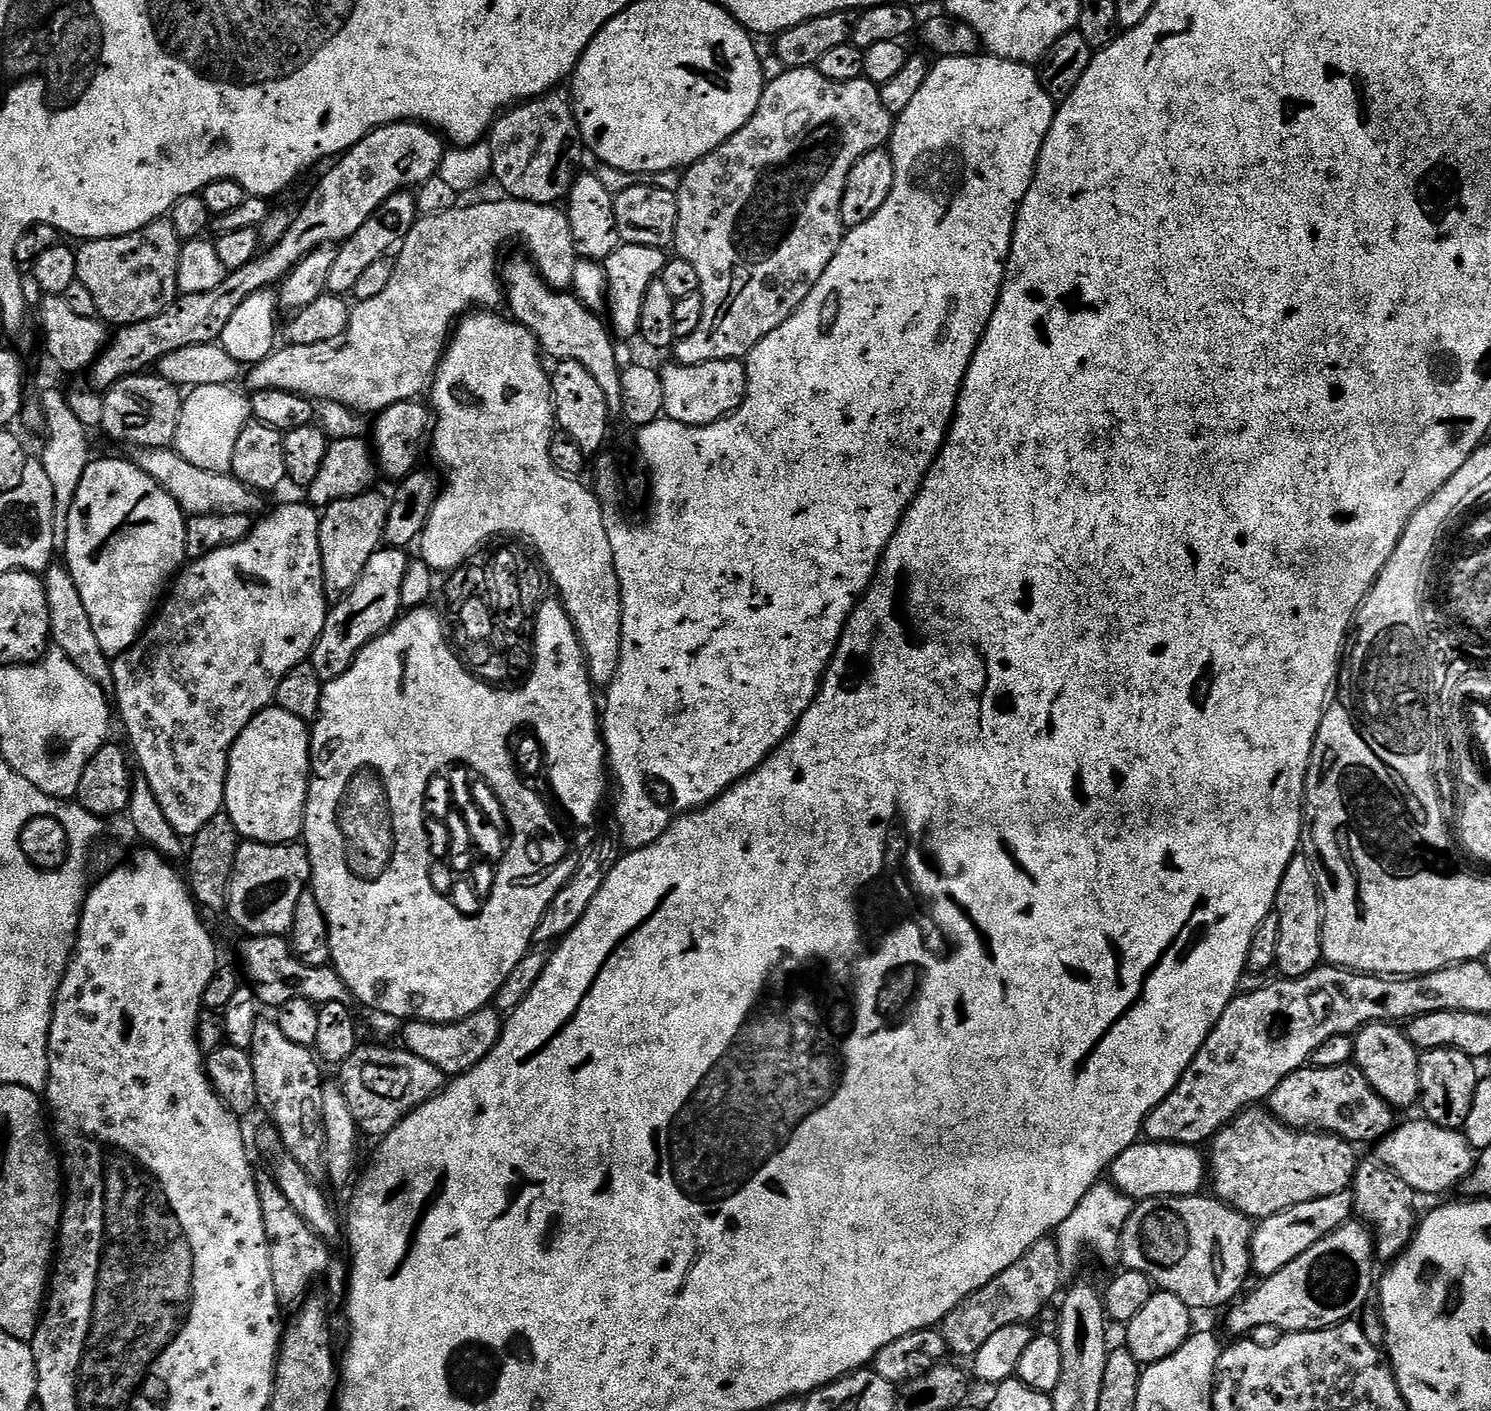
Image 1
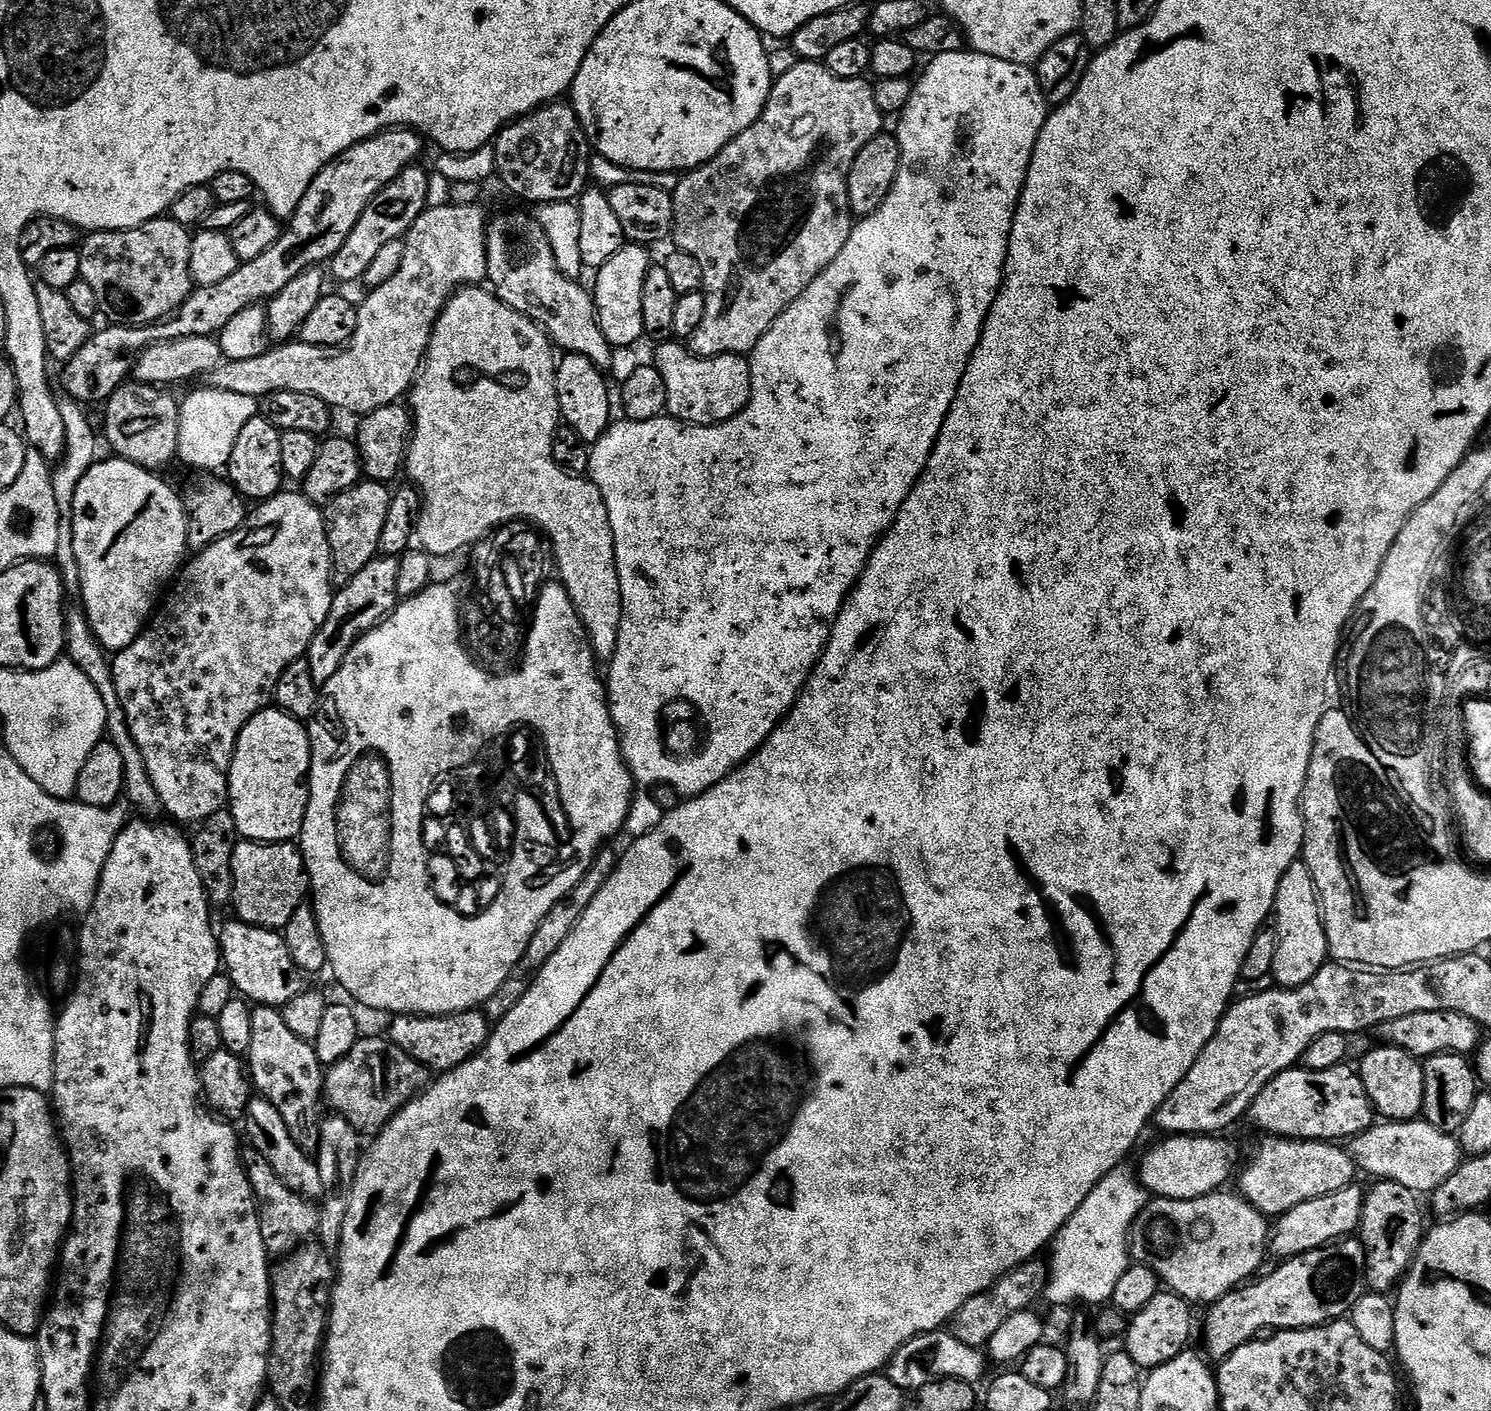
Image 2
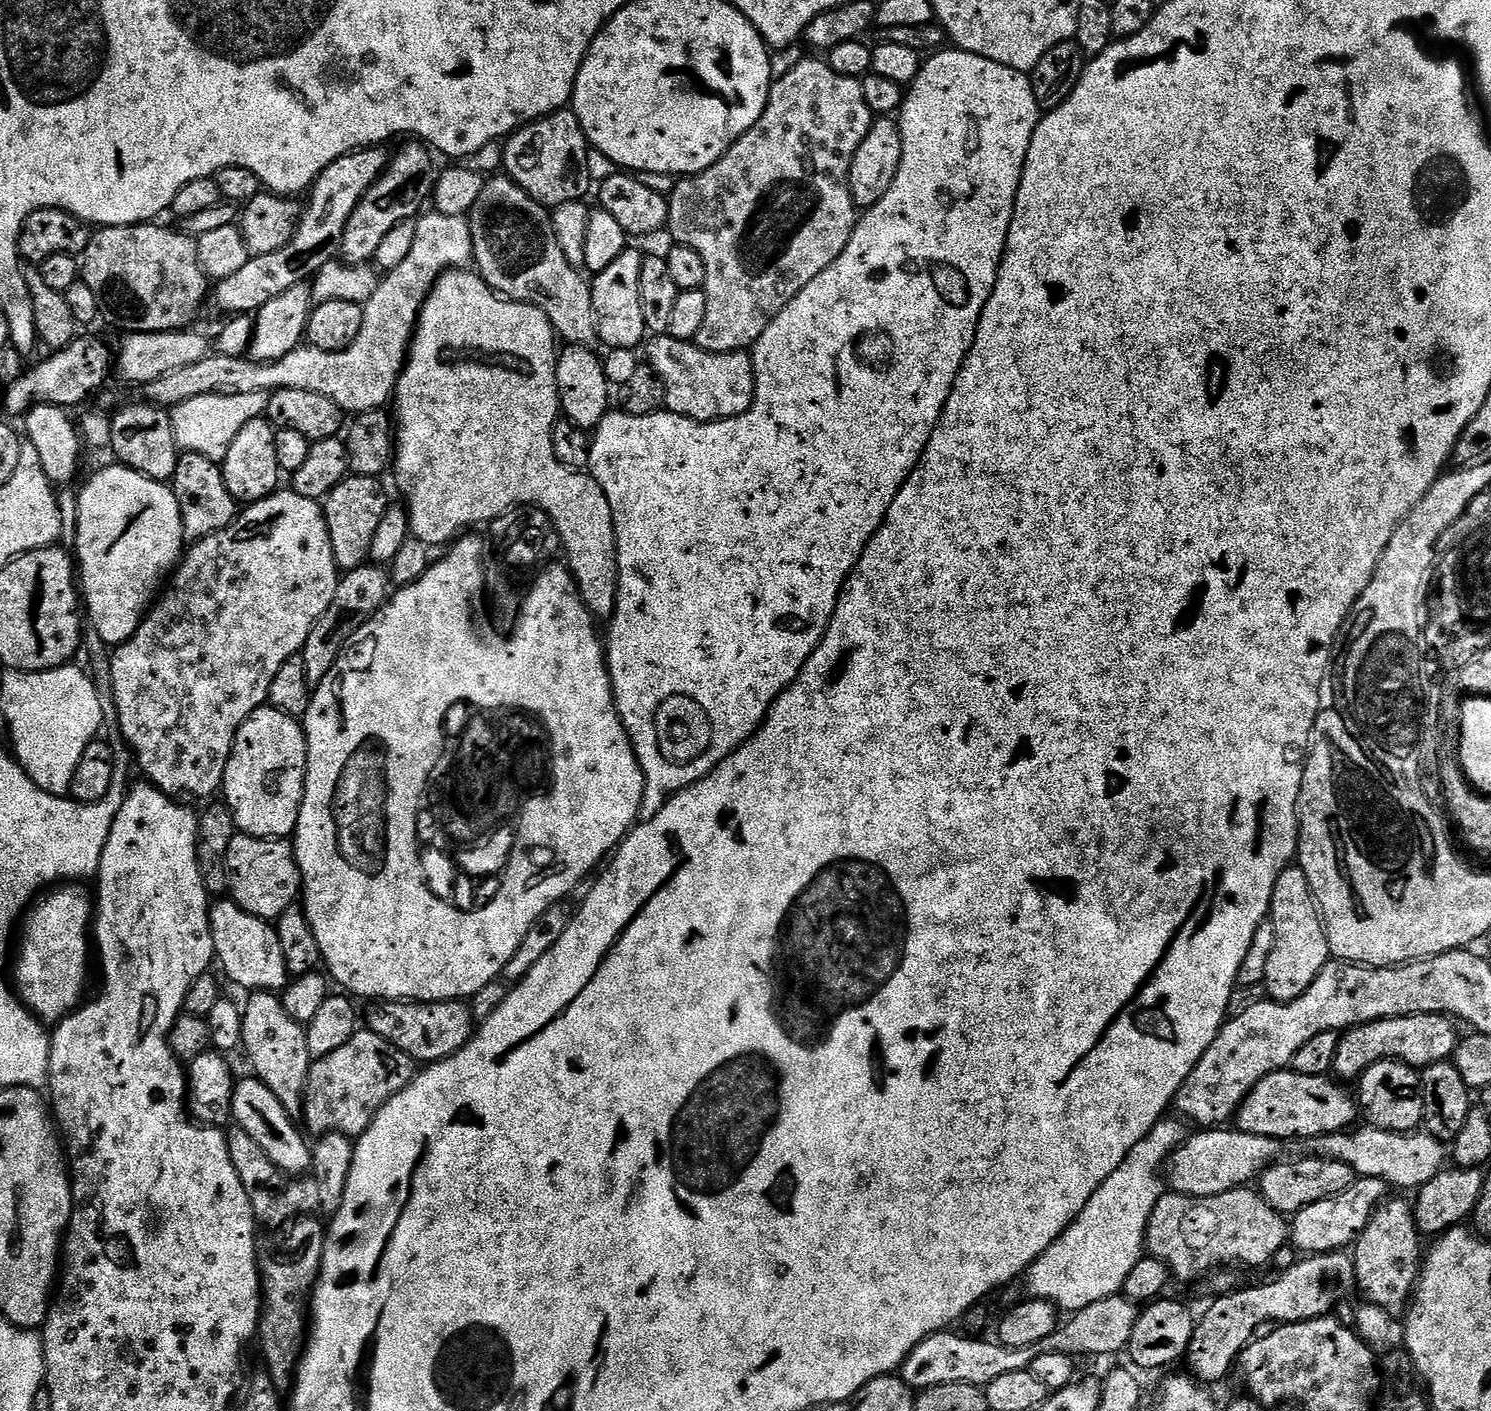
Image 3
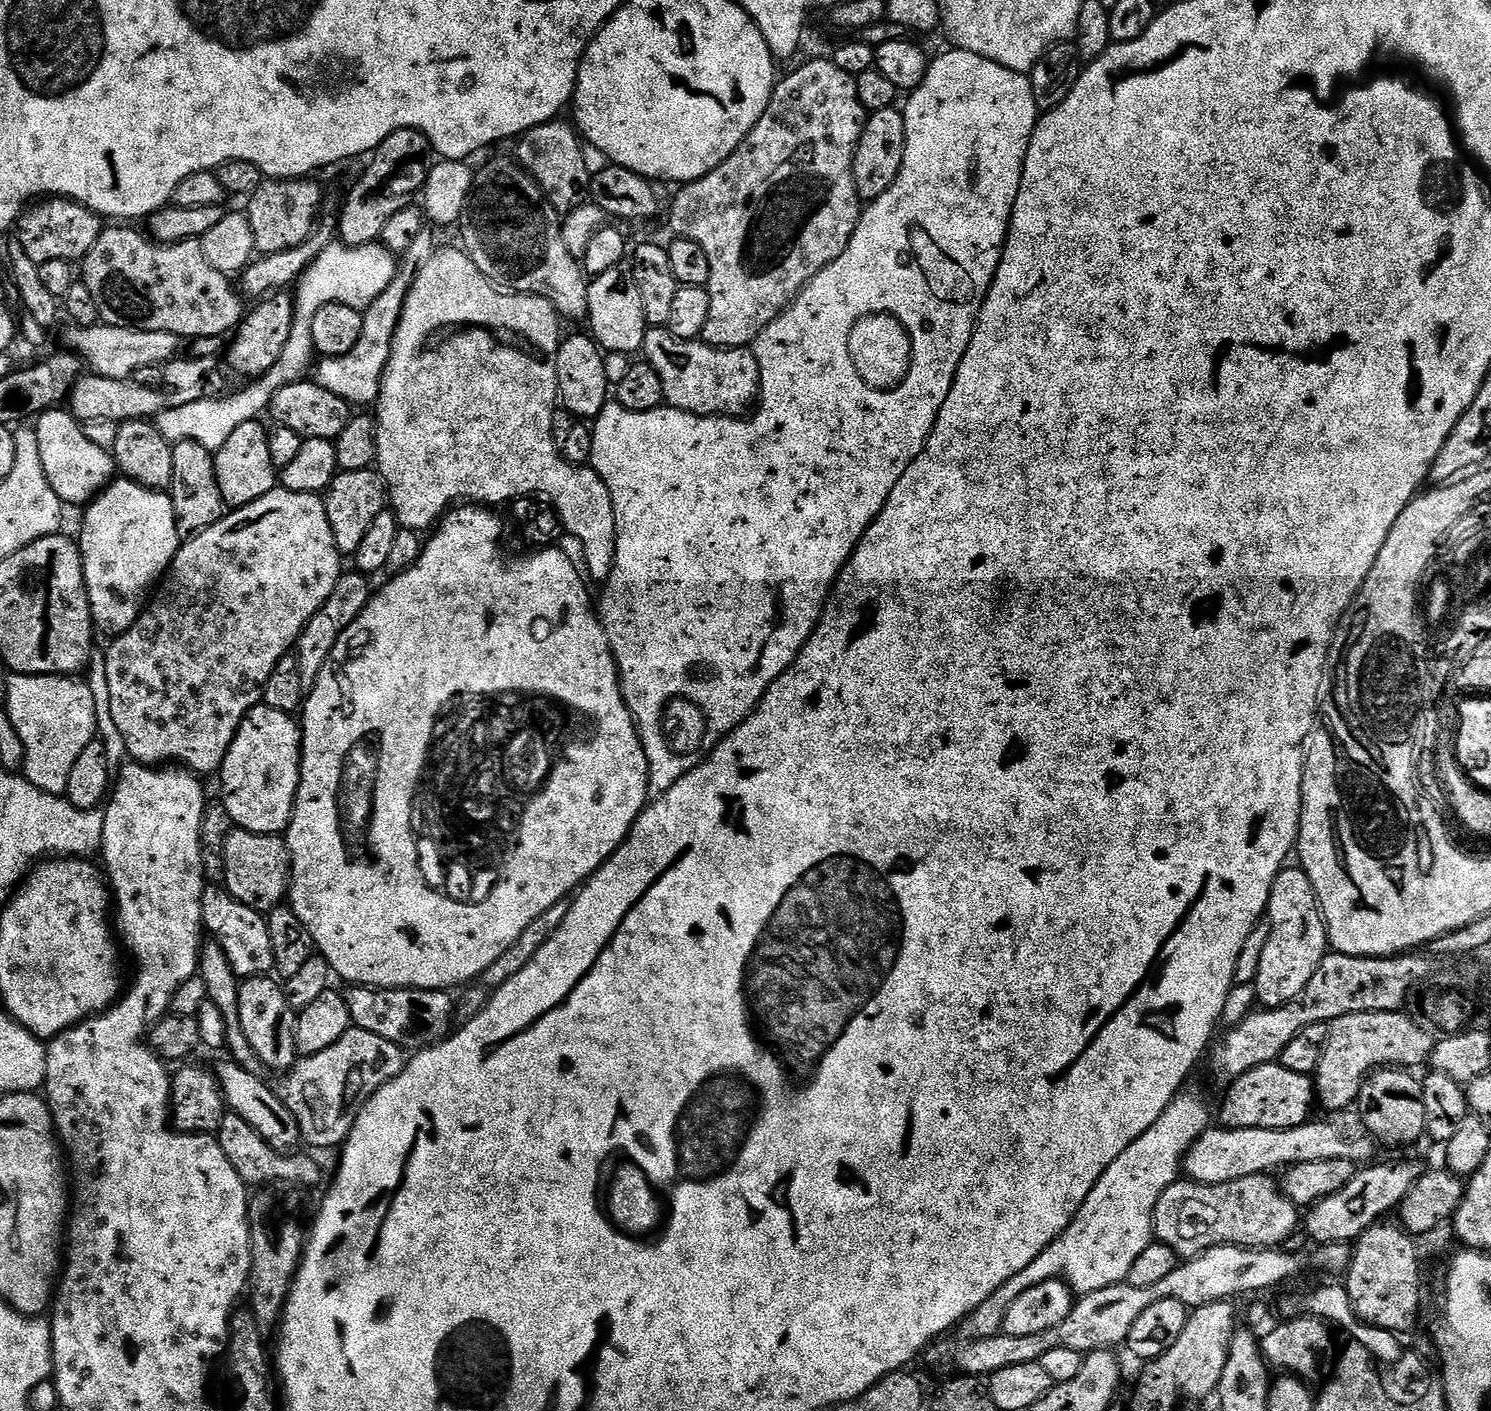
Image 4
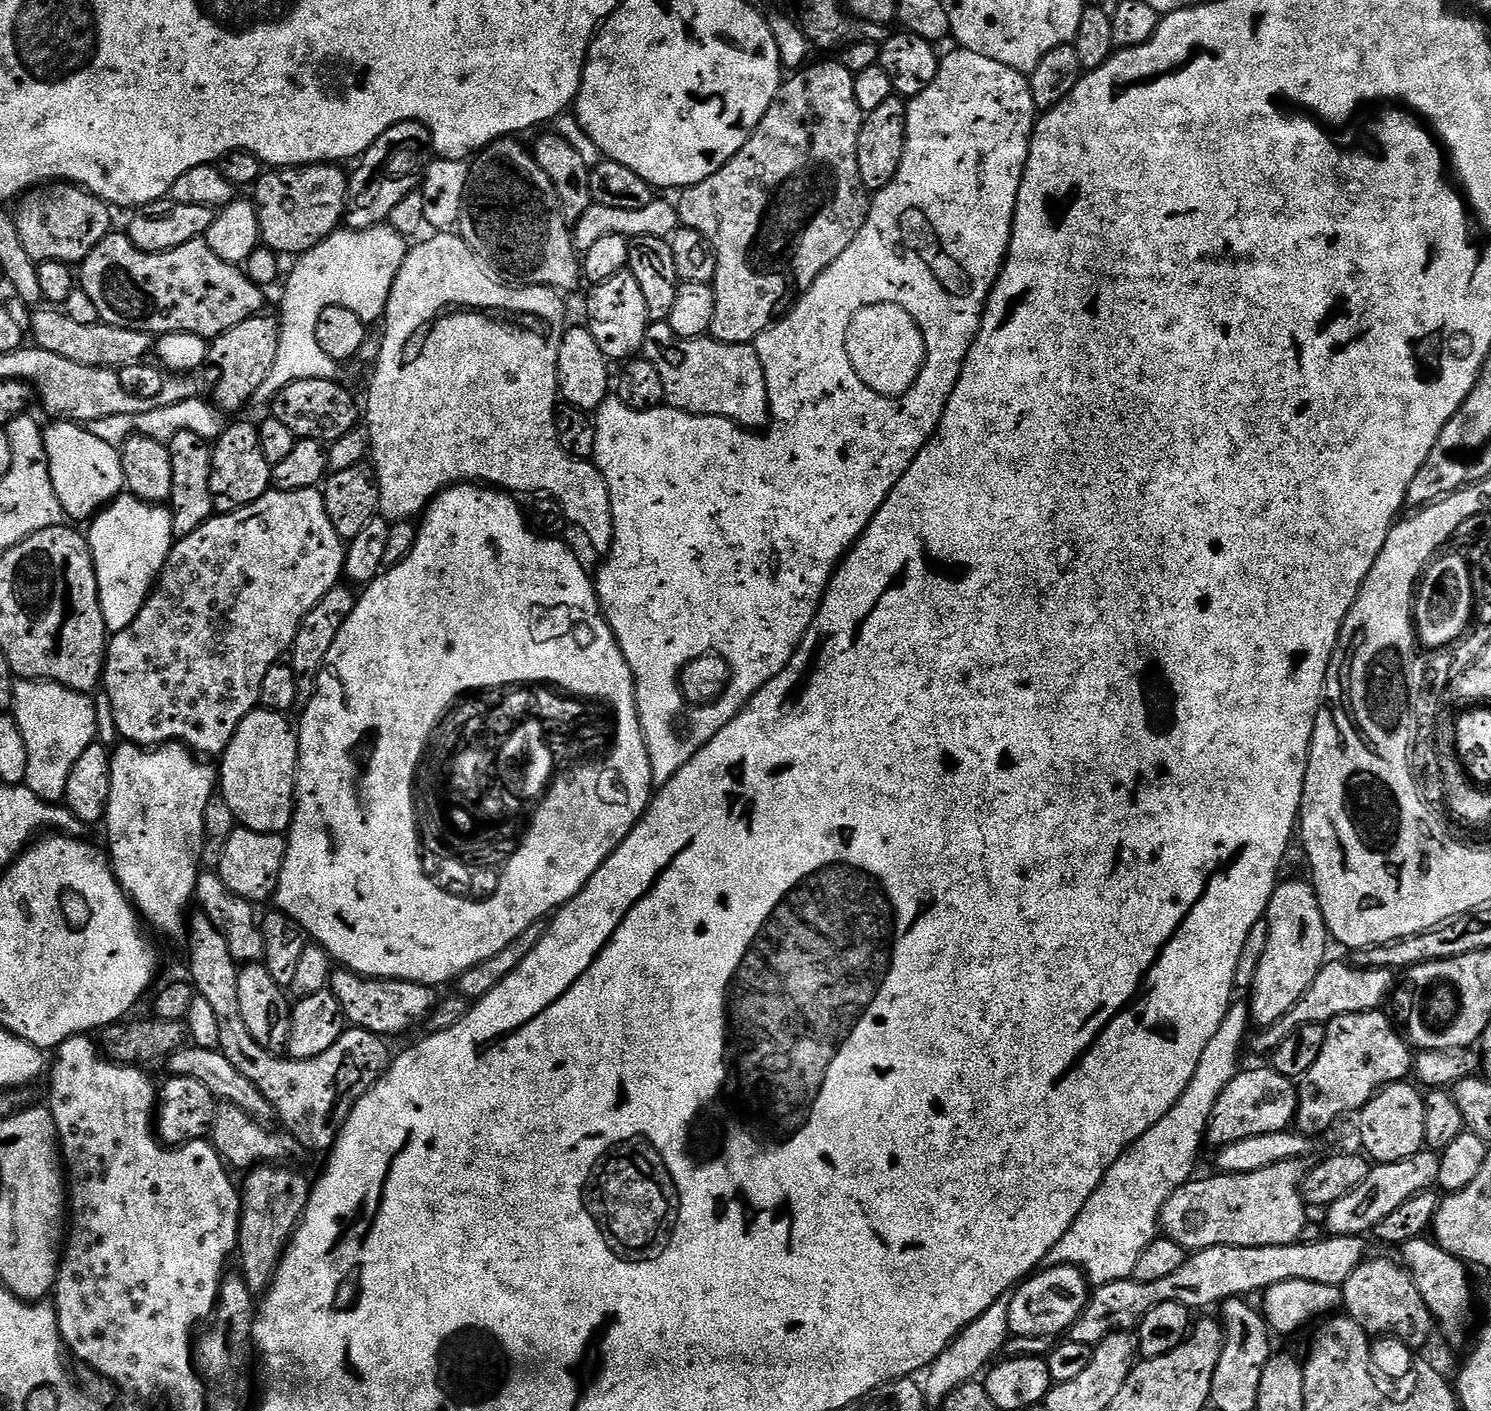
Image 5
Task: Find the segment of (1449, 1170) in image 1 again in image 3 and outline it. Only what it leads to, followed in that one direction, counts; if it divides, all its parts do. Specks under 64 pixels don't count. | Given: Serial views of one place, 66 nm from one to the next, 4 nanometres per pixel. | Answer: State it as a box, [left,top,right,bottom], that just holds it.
[1302,1127,1445,1190]

